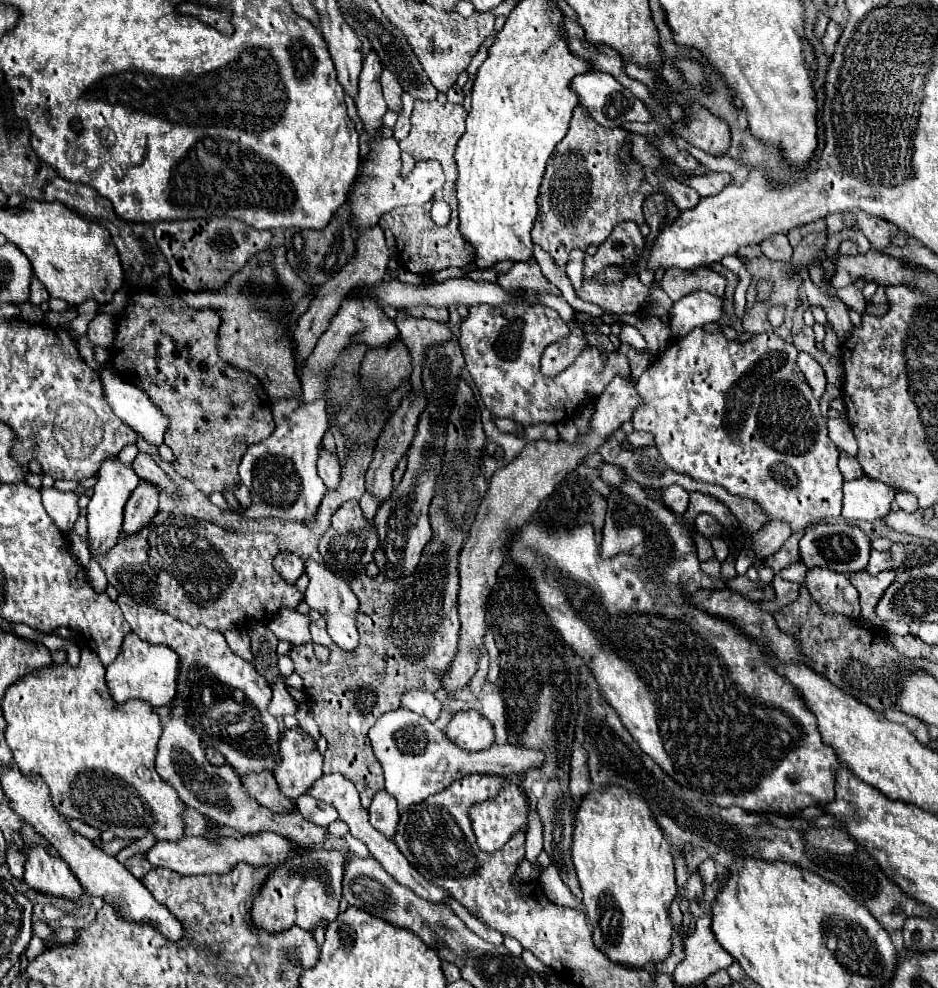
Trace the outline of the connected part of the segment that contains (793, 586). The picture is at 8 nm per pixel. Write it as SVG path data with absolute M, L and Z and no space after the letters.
M779 575L773 577L773 589L775 589L775 599L773 601L763 601L761 607L769 607L769 611L779 611L781 607L793 603L793 599L799 595L799 583L791 583L791 581L785 581L781 579Z

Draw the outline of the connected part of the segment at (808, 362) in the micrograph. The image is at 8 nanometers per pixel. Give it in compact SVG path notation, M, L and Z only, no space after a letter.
M799 353L797 365L803 371L803 375L807 377L807 383L813 387L815 397L819 399L823 395L823 391L825 391L825 373L823 373L823 367L809 353Z

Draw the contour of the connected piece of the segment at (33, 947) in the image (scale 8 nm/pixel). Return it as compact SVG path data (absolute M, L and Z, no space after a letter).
M33 935L32 940L29 942L29 945L25 950L25 955L29 961L35 959L35 957L40 955L45 950L44 943L39 937Z

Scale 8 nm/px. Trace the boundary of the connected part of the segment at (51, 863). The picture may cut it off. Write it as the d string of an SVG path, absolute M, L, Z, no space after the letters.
M43 845L25 849L25 855L27 861L23 877L29 887L73 901L79 899L83 887L81 883L77 883L77 877L59 855L51 855Z

